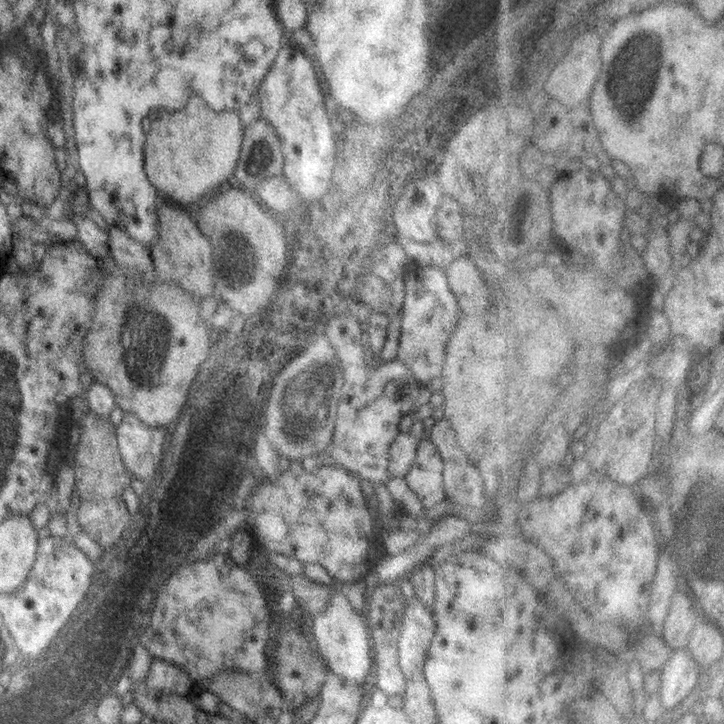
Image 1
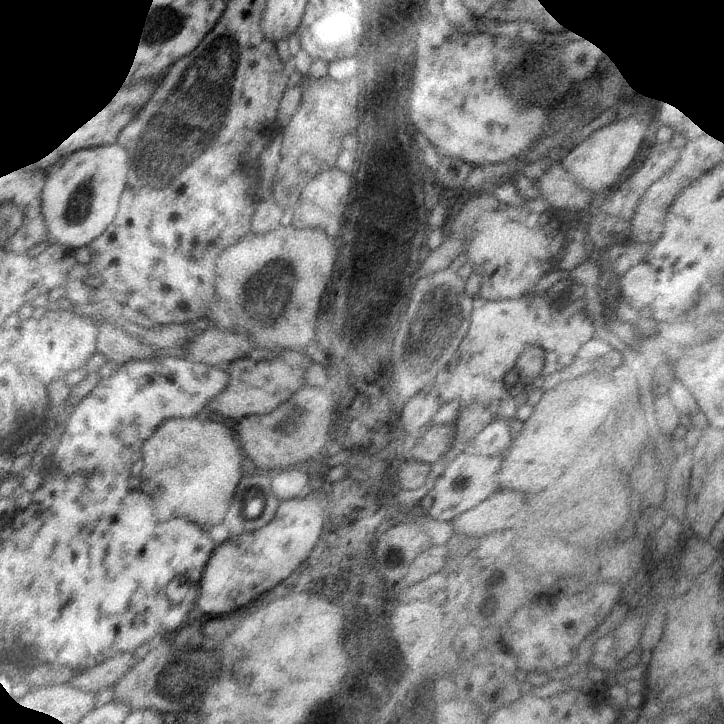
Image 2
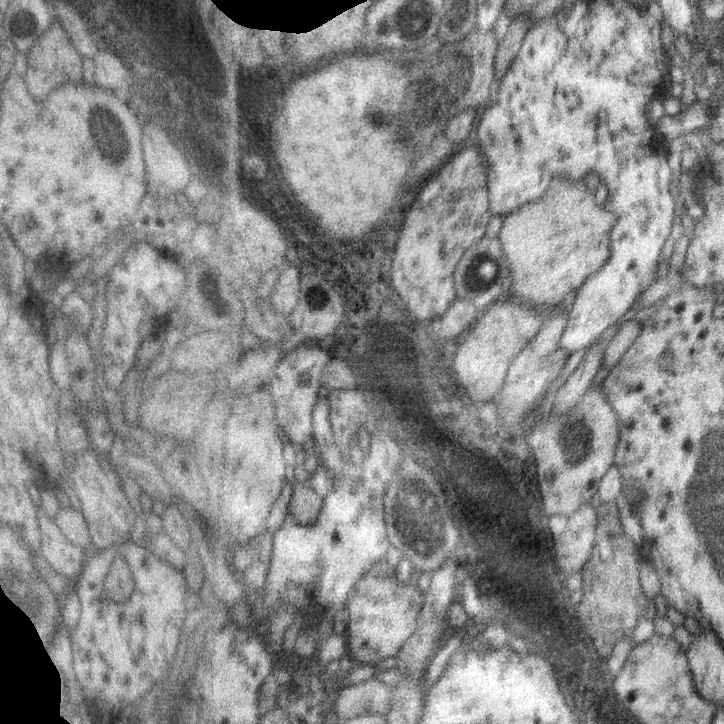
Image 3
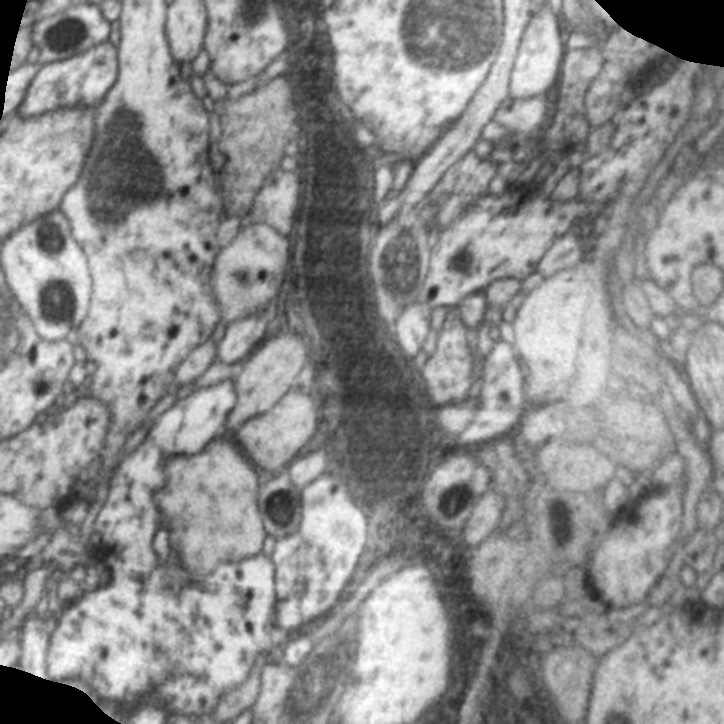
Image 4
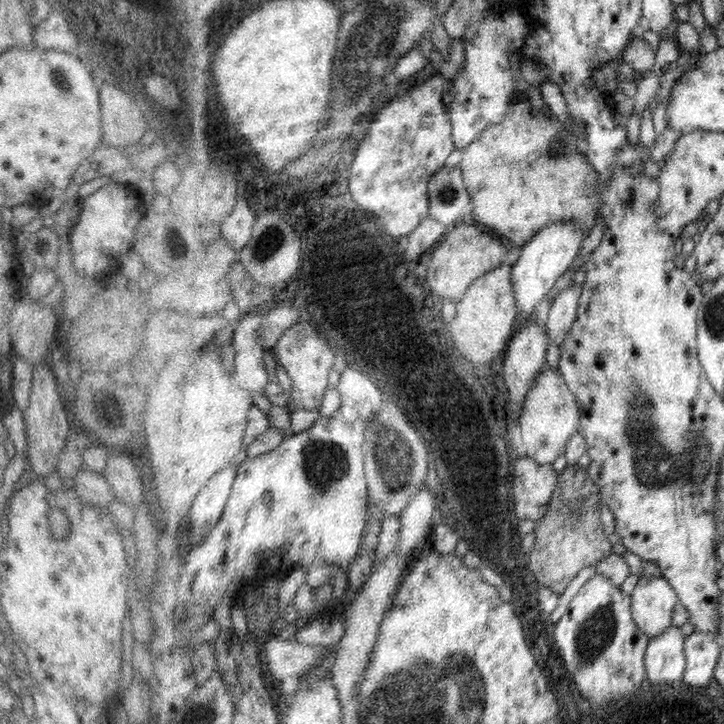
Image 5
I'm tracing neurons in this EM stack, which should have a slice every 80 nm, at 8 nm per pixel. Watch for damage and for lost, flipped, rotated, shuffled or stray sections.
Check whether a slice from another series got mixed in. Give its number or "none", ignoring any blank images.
none

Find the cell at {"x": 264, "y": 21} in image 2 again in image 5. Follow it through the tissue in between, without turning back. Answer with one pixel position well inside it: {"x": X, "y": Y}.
{"x": 653, "y": 600}

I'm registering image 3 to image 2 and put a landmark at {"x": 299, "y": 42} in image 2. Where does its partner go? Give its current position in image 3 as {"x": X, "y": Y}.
{"x": 676, "y": 633}

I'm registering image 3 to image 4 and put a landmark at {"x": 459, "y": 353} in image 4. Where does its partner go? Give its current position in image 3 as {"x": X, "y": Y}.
{"x": 333, "y": 438}

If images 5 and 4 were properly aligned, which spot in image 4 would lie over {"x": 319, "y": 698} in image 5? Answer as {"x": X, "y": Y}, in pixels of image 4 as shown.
{"x": 527, "y": 72}

